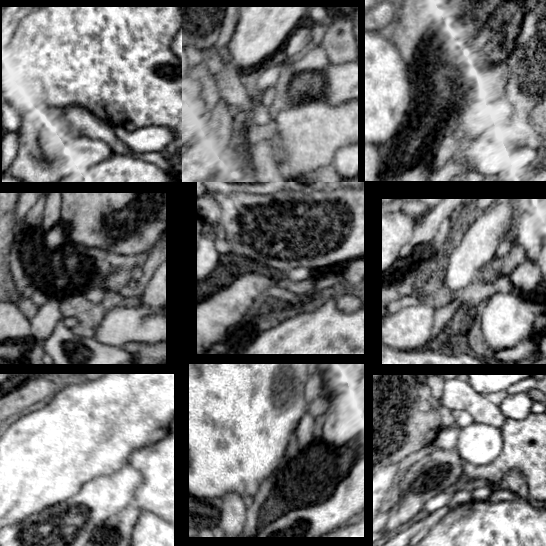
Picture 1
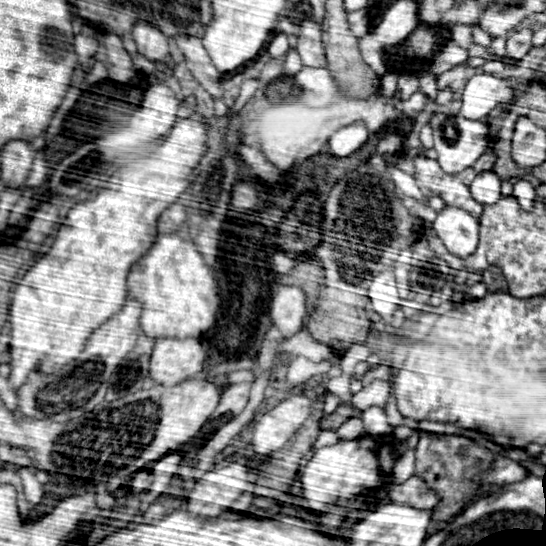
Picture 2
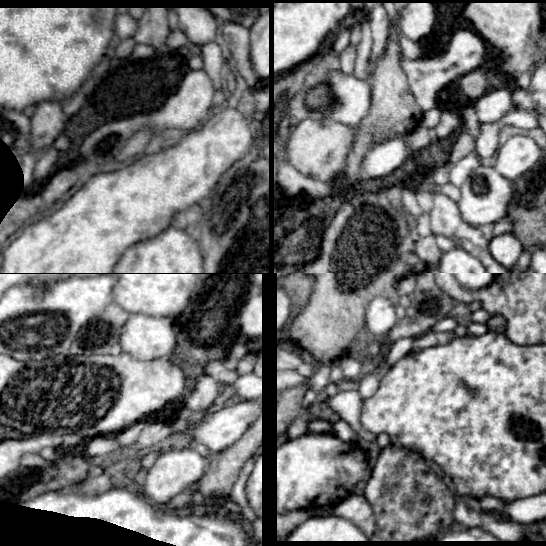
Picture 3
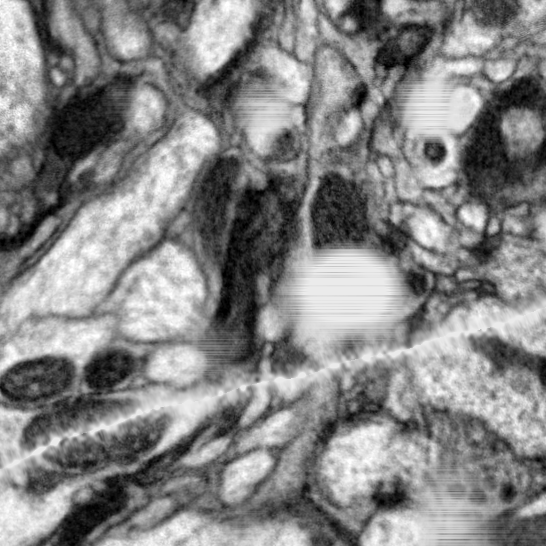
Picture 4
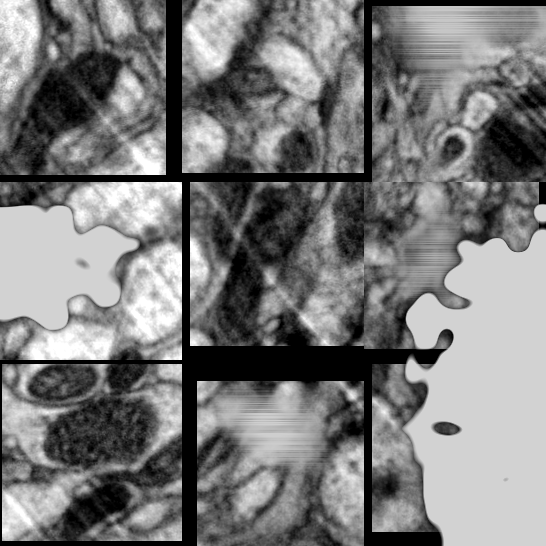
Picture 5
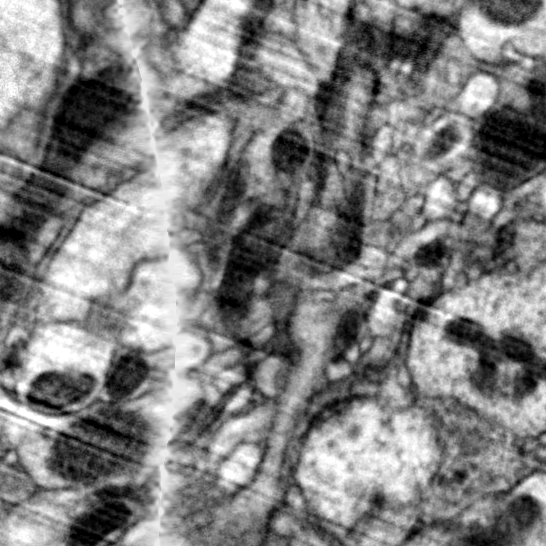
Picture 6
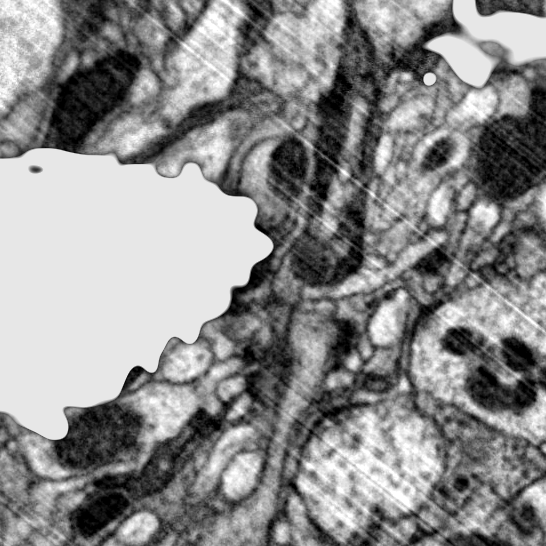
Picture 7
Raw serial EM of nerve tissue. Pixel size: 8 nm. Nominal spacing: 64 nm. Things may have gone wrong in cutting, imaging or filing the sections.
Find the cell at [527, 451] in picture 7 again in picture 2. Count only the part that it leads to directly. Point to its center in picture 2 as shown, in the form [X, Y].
[450, 465]

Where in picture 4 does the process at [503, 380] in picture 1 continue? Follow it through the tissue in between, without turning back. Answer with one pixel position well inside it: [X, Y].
[437, 159]

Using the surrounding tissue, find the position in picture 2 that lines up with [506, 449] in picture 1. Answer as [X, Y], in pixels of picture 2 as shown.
[484, 243]

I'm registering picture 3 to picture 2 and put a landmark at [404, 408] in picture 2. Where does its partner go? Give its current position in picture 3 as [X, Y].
[373, 426]

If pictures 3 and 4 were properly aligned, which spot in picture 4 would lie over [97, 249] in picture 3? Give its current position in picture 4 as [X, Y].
[89, 282]

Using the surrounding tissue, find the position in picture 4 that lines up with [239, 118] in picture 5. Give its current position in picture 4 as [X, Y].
[231, 118]

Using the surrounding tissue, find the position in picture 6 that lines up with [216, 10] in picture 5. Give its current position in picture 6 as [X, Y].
[224, 9]

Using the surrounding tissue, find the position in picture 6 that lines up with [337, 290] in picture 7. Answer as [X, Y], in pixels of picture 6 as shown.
[336, 281]

